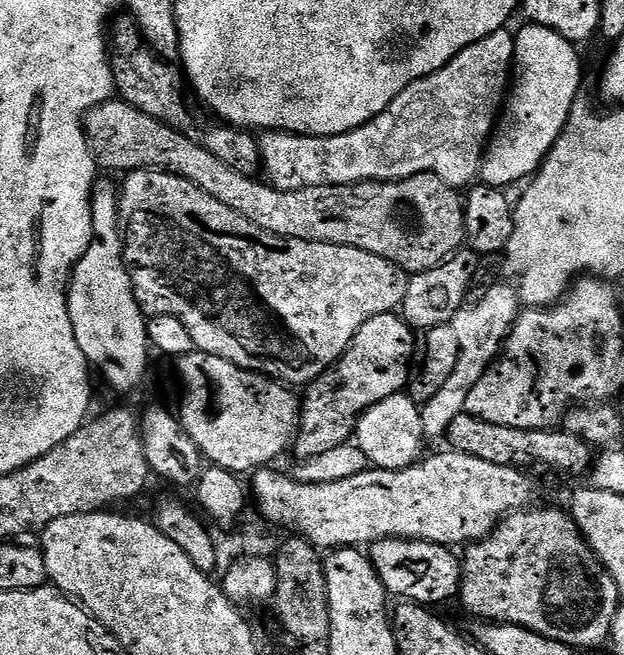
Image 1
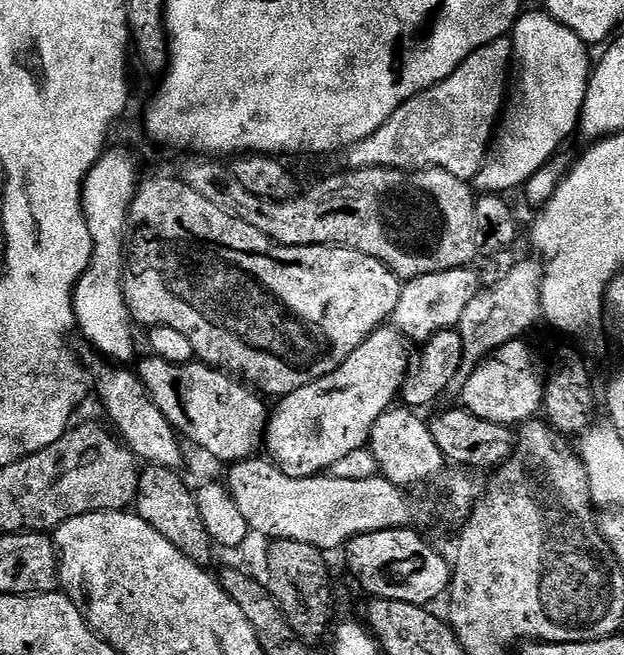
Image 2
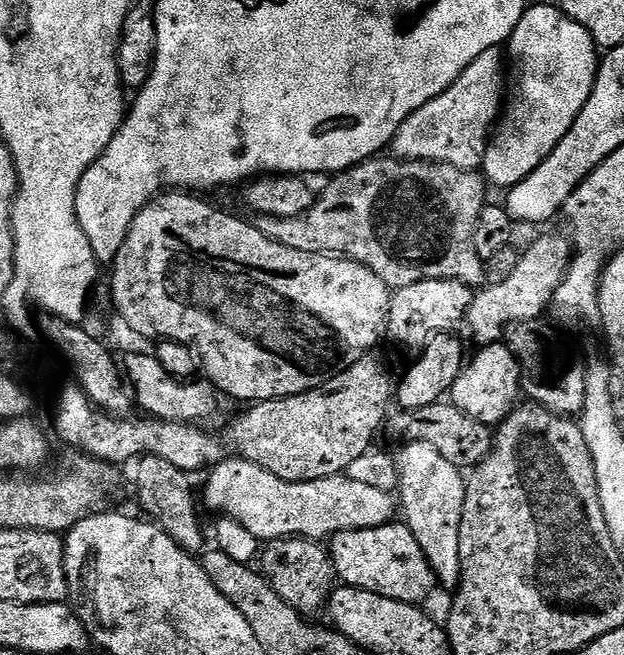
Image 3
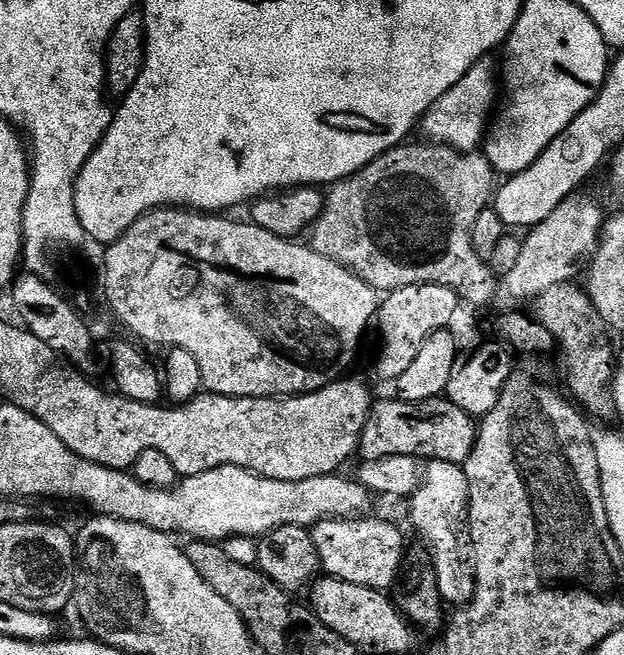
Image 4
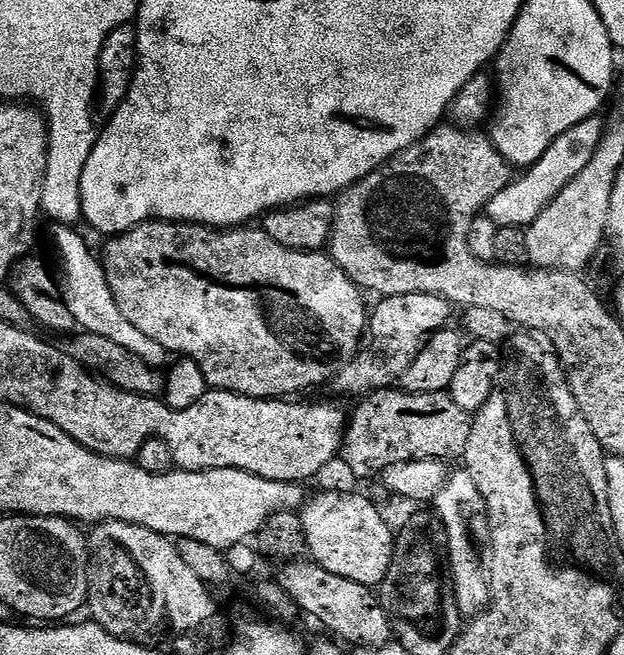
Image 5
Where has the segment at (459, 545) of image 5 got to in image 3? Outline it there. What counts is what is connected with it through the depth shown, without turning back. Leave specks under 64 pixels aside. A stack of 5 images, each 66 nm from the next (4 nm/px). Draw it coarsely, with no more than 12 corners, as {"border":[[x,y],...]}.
{"border":[[432,444],[395,453],[398,500],[437,583],[460,582],[467,481]]}

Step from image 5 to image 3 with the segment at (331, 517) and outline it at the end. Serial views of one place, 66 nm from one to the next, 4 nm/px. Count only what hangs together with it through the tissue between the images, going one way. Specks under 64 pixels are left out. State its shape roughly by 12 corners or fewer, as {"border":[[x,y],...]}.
{"border":[[407,523],[337,532],[341,585],[420,606],[436,575]]}

